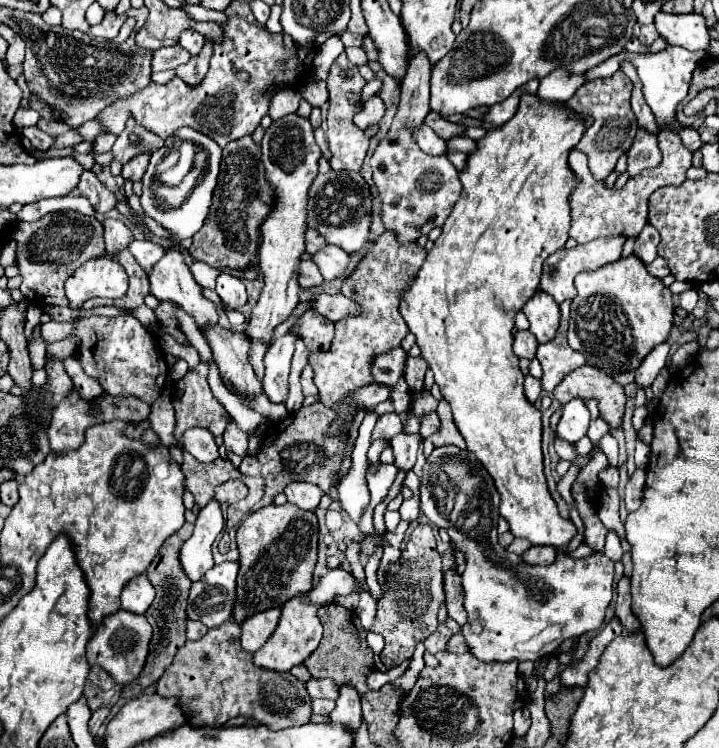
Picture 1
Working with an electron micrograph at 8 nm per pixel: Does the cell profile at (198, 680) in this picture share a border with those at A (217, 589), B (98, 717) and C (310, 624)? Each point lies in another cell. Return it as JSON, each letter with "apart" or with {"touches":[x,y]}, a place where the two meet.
{"A":{"touches":[219,625]},"B":"apart","C":{"touches":[266,668]}}

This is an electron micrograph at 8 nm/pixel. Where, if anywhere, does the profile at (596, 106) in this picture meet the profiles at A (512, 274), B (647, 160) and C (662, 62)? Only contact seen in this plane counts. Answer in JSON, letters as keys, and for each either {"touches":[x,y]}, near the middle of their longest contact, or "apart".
{"A":{"touches":[580,138]},"B":{"touches":[632,140]},"C":{"touches":[603,77]}}

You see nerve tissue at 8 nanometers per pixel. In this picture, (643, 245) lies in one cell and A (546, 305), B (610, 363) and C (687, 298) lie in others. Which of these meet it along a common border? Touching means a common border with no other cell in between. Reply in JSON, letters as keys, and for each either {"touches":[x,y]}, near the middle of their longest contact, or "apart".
{"A":"apart","B":{"touches":[638,259]},"C":"apart"}

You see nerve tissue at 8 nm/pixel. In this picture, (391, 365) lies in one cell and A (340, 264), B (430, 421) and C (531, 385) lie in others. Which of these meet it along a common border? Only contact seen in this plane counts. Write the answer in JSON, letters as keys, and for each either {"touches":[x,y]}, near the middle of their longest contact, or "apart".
{"A":"apart","B":"apart","C":"apart"}

